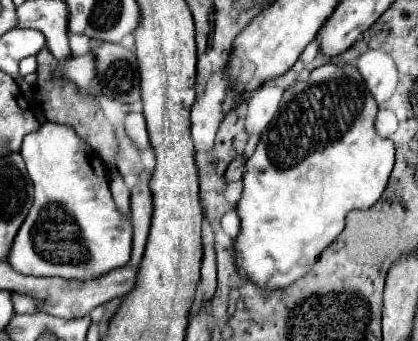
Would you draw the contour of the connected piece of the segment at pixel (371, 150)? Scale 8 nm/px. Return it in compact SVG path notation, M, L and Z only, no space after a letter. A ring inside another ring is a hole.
M334 64L320 66L308 76L308 80L296 82L292 88L288 88L284 92L280 108L274 116L274 122L270 122L270 126L262 134L256 152L246 160L246 174L242 178L244 190L242 190L242 198L236 206L236 212L240 216L240 232L234 238L234 250L236 250L236 256L240 260L240 264L238 264L240 272L244 274L246 280L254 282L260 288L268 288L268 290L288 288L290 284L294 284L298 278L306 276L312 270L312 266L318 260L318 256L322 254L322 250L326 246L330 246L334 242L334 238L342 232L344 218L350 210L368 210L370 206L374 206L378 202L378 198L382 196L382 192L388 184L388 178L390 178L390 172L392 172L392 166L394 166L394 144L388 138L380 138L376 134L376 130L374 130L376 112L378 112L378 106L372 100L360 72L354 66L334 66Z

